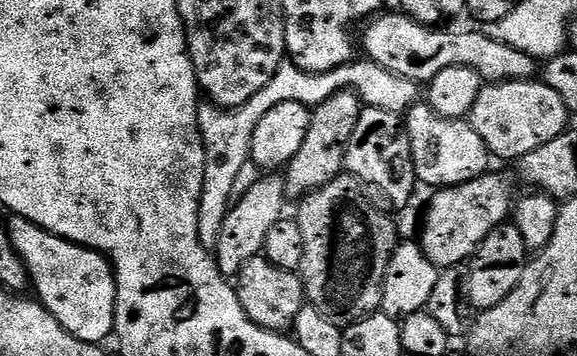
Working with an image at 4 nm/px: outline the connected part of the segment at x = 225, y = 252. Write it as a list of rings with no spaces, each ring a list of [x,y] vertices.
[[[263,174],[260,177],[260,180],[253,181],[247,189],[244,187],[243,197],[241,192],[238,199],[232,203],[221,226],[221,238],[217,238],[217,246],[213,250],[219,273],[228,278],[238,277],[241,266],[262,253],[269,229],[285,216],[283,207],[289,203],[289,197],[284,177],[279,174]]]

